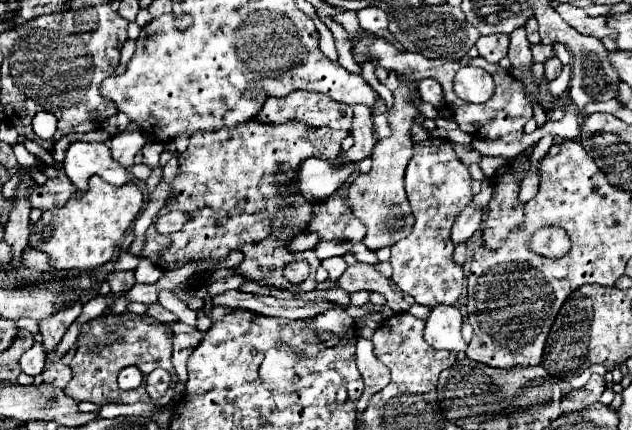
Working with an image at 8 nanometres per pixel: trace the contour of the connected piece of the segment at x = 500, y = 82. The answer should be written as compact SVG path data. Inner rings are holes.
M485 64L487 72L493 76L495 80L495 94L493 98L489 98L485 104L469 104L461 98L457 98L451 90L451 78L443 78L441 80L441 86L443 86L443 92L445 92L445 104L447 104L447 110L451 112L453 120L459 124L461 130L473 134L473 136L479 136L479 138L485 138L485 140L501 140L501 142L517 142L523 138L523 126L525 122L533 116L533 108L531 108L531 102L527 100L525 96L525 90L523 90L523 84L519 80L515 80L507 70L503 70L499 64Z

